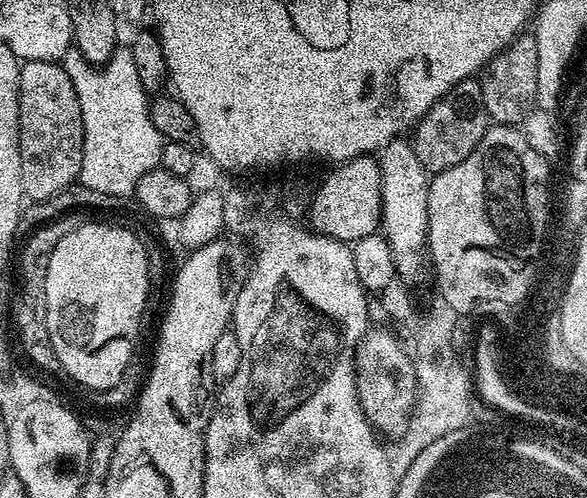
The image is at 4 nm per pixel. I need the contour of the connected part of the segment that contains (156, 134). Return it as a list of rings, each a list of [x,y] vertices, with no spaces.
[[[118,52],[101,68],[89,64],[83,58],[72,59],[65,59],[63,65],[78,94],[78,106],[82,110],[84,134],[80,149],[79,183],[96,191],[100,198],[106,198],[106,196],[131,197],[136,191],[142,174],[160,167],[162,150],[166,143],[158,126],[154,126],[152,121],[149,93],[145,92],[142,83],[138,80],[138,72],[132,66],[131,60]]]

